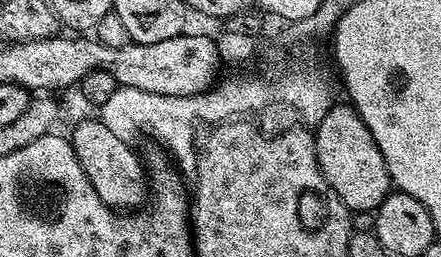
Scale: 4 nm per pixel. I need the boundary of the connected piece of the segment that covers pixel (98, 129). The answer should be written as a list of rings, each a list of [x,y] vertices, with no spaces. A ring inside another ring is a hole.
[[[98,117],[82,119],[68,135],[76,157],[100,199],[115,209],[138,209],[148,199],[148,171],[131,144],[116,137]]]

